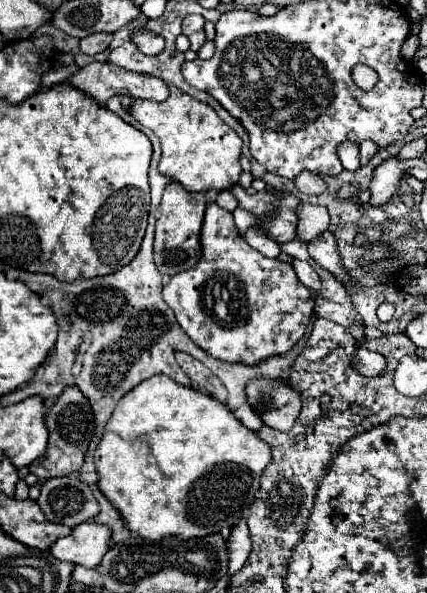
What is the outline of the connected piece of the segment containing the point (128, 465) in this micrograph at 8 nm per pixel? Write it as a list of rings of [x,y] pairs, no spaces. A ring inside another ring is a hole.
[[[155,375],[147,381],[143,381],[141,385],[137,385],[135,389],[131,389],[115,407],[113,415],[109,417],[107,425],[105,425],[105,433],[95,449],[93,455],[95,467],[97,467],[97,475],[99,475],[99,489],[105,497],[109,497],[109,501],[113,501],[115,509],[125,517],[125,523],[129,525],[129,531],[141,535],[143,539],[149,541],[163,541],[165,537],[181,537],[185,539],[193,539],[193,537],[205,537],[205,535],[213,535],[213,533],[221,533],[223,527],[233,527],[237,525],[237,521],[243,517],[243,513],[247,511],[247,507],[253,503],[255,493],[259,489],[259,477],[261,471],[269,465],[271,461],[271,451],[269,445],[263,443],[257,433],[253,433],[251,429],[247,429],[239,419],[235,419],[235,415],[215,397],[203,395],[191,387],[183,387],[179,383],[175,383],[173,379],[165,377],[165,375]]]

